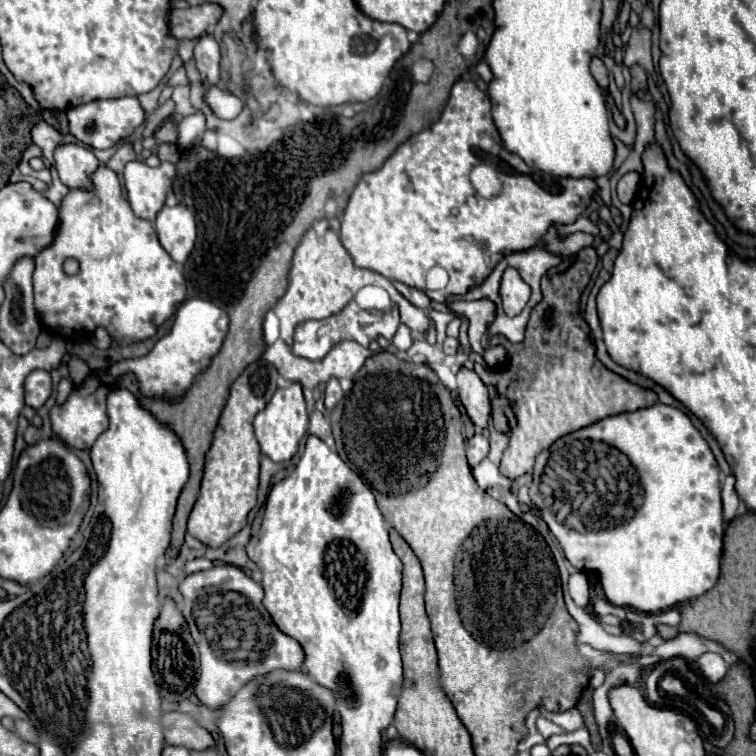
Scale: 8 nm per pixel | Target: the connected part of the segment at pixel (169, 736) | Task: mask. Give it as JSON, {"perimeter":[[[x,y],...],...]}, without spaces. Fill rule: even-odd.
{"perimeter":[[[170,711],[162,715],[164,725],[164,739],[168,745],[182,745],[188,749],[204,751],[208,747],[214,747],[212,735],[200,727],[190,715],[180,711]]]}

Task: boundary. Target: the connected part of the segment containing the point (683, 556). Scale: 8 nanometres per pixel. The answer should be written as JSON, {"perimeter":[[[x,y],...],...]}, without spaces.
{"perimeter":[[[656,403],[652,407],[646,407],[644,411],[620,413],[620,415],[602,419],[600,423],[588,425],[584,429],[564,435],[562,439],[552,443],[548,449],[544,449],[536,457],[534,481],[530,485],[530,499],[540,509],[540,515],[544,519],[544,523],[548,525],[548,529],[552,531],[552,535],[562,545],[566,559],[580,571],[596,571],[600,575],[600,585],[610,603],[620,605],[620,607],[632,607],[642,613],[658,613],[658,611],[664,611],[678,603],[684,603],[684,601],[704,595],[718,581],[722,537],[724,537],[722,499],[720,499],[720,479],[718,477],[720,477],[720,469],[716,465],[716,459],[714,459],[708,443],[702,439],[698,429],[692,425],[692,421],[680,409]]]}

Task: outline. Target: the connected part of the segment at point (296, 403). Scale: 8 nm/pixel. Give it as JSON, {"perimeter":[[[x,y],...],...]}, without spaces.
{"perimeter":[[[294,383],[286,389],[278,389],[274,393],[274,397],[270,399],[270,403],[266,405],[266,409],[260,411],[254,421],[254,431],[256,431],[260,449],[274,463],[286,463],[294,457],[306,429],[308,429],[308,413],[306,413],[306,403],[302,397],[302,387],[298,383]]]}

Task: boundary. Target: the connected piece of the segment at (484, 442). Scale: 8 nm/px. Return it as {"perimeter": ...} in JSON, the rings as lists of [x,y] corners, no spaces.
{"perimeter":[[[478,431],[470,441],[468,441],[468,465],[476,467],[484,457],[488,455],[488,439],[482,431]]]}

